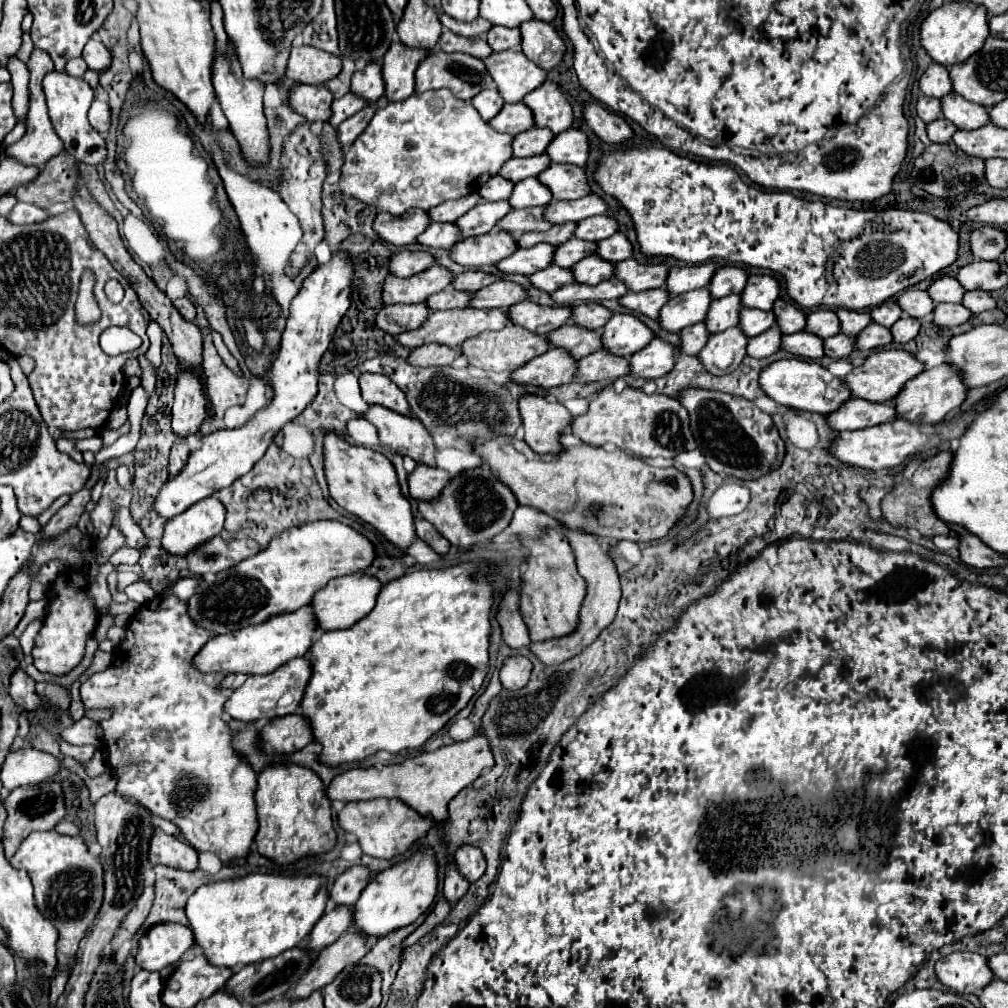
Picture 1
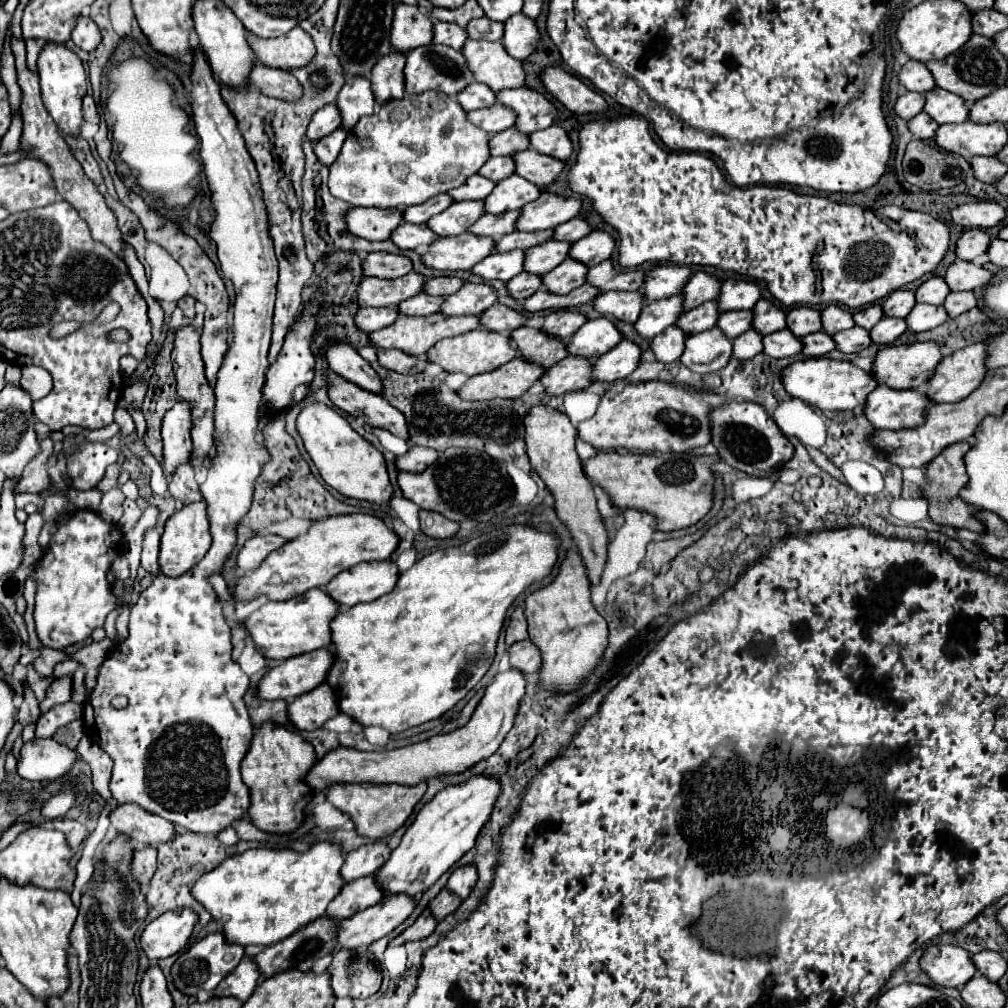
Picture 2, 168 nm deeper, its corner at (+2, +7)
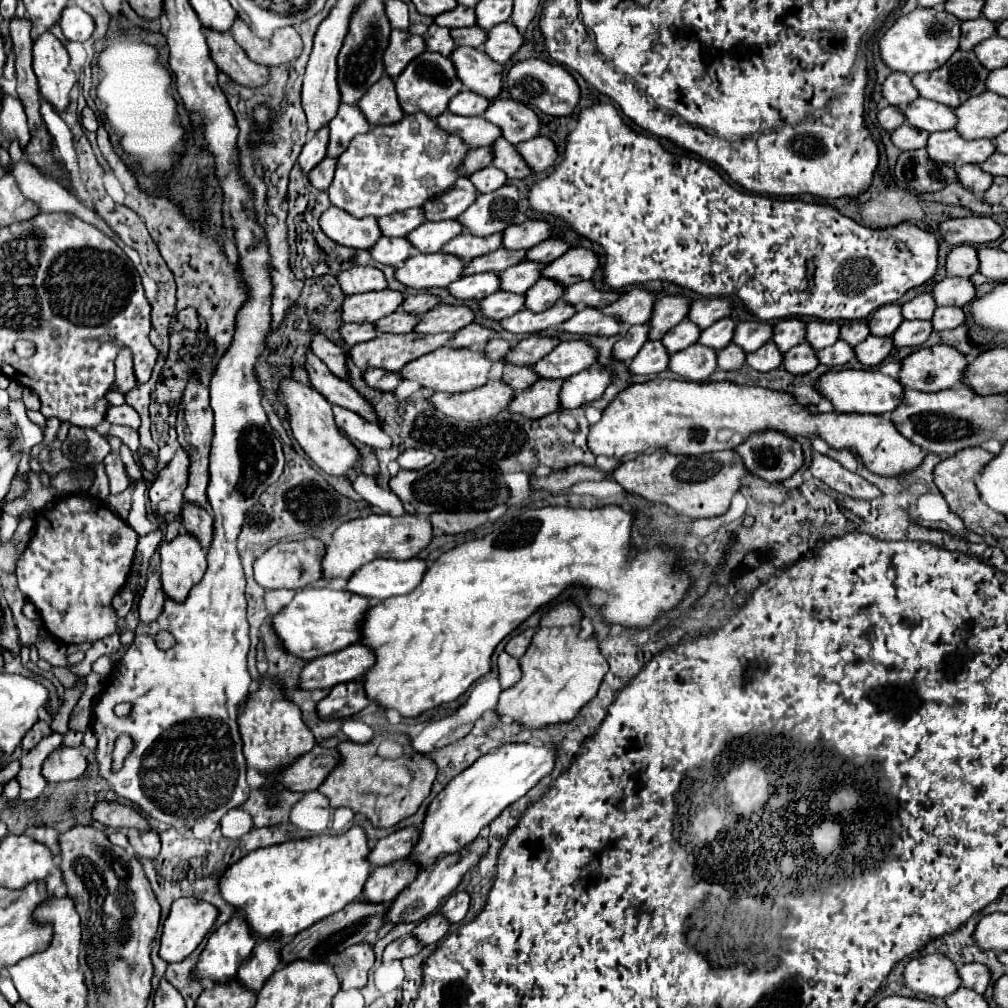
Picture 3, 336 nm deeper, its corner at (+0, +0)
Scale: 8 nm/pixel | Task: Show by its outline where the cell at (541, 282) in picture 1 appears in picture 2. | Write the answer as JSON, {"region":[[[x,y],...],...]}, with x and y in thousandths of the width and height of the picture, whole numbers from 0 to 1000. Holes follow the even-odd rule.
{"region":[[[516,271],[512,273],[506,281],[504,281],[504,289],[508,295],[512,297],[524,297],[526,293],[530,293],[534,287],[538,287],[538,279],[536,273],[530,271]]]}

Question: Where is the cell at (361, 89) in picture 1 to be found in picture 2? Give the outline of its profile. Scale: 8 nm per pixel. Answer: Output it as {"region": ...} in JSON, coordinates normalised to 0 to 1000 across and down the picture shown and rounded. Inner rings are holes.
{"region":[[[345,76],[335,92],[335,108],[339,112],[339,126],[349,128],[357,116],[369,114],[373,108],[373,98],[369,92],[369,82],[365,76]]]}

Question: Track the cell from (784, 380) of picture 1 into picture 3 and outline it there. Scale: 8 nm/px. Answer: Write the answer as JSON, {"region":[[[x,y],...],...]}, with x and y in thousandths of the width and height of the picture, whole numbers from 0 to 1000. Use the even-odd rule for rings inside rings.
{"region":[[[833,367],[817,371],[810,385],[825,397],[827,407],[831,409],[853,409],[853,411],[883,411],[895,399],[897,383],[883,373],[877,373],[869,367]]]}

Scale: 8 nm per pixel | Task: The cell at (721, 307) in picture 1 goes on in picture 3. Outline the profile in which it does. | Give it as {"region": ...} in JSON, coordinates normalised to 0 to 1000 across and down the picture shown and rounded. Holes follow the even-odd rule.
{"region":[[[679,317],[677,321],[673,321],[665,329],[661,329],[661,333],[657,335],[657,341],[663,347],[663,351],[671,351],[671,349],[683,345],[685,341],[688,341],[692,337],[692,333],[694,333],[694,325],[688,319]]]}

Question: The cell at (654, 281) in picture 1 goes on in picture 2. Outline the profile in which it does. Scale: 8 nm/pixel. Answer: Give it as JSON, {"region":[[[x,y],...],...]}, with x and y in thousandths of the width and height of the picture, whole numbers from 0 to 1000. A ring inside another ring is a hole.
{"region":[[[597,259],[583,269],[583,281],[597,289],[633,289],[639,283],[641,271],[637,267],[609,267],[607,259]]]}

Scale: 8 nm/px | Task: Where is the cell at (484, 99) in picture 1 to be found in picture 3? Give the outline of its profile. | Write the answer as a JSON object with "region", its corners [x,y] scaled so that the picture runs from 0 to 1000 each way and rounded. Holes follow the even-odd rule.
{"region":[[[460,89],[446,99],[444,109],[454,115],[476,115],[482,109],[482,105],[484,105],[484,99],[480,95]]]}

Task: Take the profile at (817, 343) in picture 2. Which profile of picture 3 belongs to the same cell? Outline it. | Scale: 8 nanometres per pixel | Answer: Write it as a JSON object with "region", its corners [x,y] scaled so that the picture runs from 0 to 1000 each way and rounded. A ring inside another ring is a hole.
{"region":[[[800,339],[784,345],[784,349],[780,349],[780,351],[778,351],[778,357],[776,357],[776,365],[778,365],[780,369],[784,369],[786,373],[802,371],[802,369],[806,369],[810,363],[812,363],[810,349],[808,349]]]}

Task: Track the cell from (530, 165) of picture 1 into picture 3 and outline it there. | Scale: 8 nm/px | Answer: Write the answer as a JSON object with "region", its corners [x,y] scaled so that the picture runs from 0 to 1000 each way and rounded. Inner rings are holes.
{"region":[[[482,165],[474,171],[470,171],[466,175],[466,181],[470,183],[470,187],[476,190],[476,192],[482,192],[482,190],[490,190],[494,188],[496,185],[502,183],[502,173],[490,165]]]}

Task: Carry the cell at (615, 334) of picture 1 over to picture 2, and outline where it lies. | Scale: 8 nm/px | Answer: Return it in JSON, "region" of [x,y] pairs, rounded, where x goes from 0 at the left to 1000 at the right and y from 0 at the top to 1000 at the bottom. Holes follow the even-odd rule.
{"region":[[[593,314],[581,318],[571,328],[571,332],[563,336],[563,350],[591,356],[603,350],[603,346],[611,344],[615,338],[617,338],[617,330],[611,326],[611,322],[601,314]]]}

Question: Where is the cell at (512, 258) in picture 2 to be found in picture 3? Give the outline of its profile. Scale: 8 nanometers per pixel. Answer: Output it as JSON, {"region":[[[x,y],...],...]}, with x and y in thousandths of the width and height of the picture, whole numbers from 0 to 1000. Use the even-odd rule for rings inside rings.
{"region":[[[478,270],[478,272],[462,274],[462,276],[456,276],[456,278],[442,284],[446,294],[450,294],[452,298],[458,298],[458,300],[478,298],[478,296],[494,290],[494,286],[496,286],[496,278],[490,270]]]}

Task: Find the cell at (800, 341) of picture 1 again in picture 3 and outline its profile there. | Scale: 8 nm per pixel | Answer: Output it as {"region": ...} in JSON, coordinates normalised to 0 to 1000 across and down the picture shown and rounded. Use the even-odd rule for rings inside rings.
{"region":[[[760,339],[750,349],[740,351],[740,361],[752,369],[764,369],[764,367],[776,363],[776,349],[772,349],[772,345],[768,345],[768,339],[766,341]]]}

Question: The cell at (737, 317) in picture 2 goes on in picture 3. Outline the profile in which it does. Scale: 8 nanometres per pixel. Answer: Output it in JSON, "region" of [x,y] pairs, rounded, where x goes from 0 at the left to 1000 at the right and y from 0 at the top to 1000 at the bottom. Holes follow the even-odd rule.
{"region":[[[716,315],[712,319],[708,319],[704,325],[700,325],[694,335],[692,335],[692,341],[696,343],[702,343],[702,345],[708,345],[708,347],[716,347],[724,341],[726,337],[726,331],[728,331],[728,323],[730,319],[724,317],[724,315]]]}

